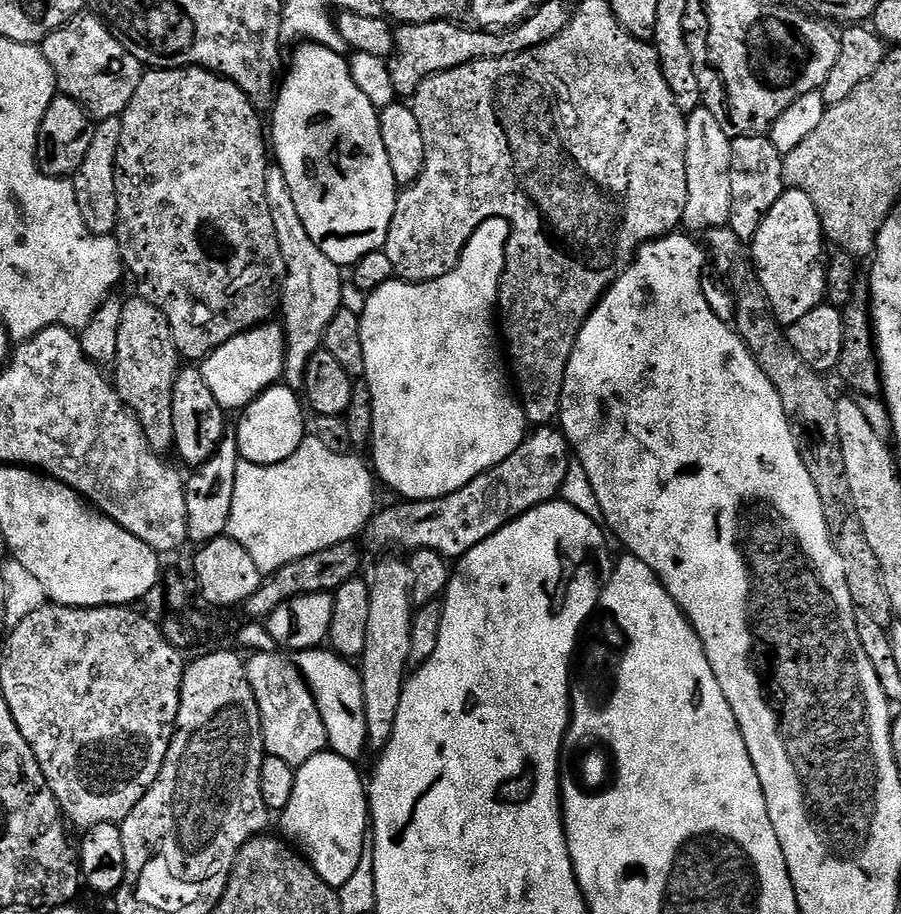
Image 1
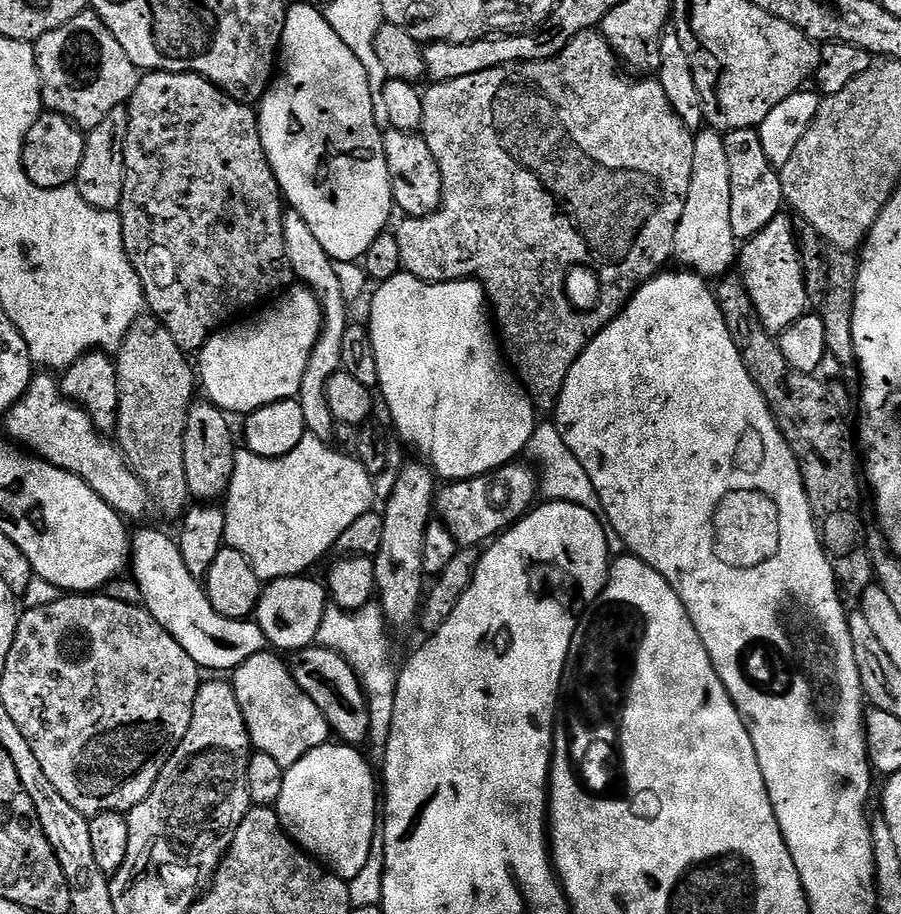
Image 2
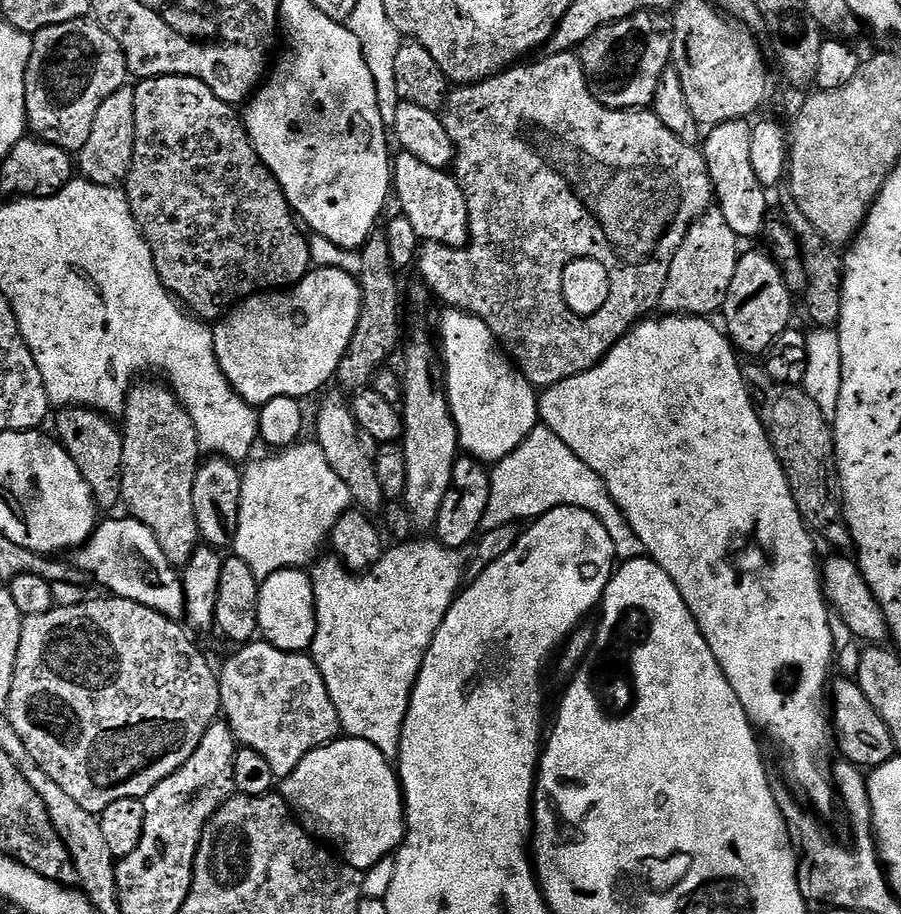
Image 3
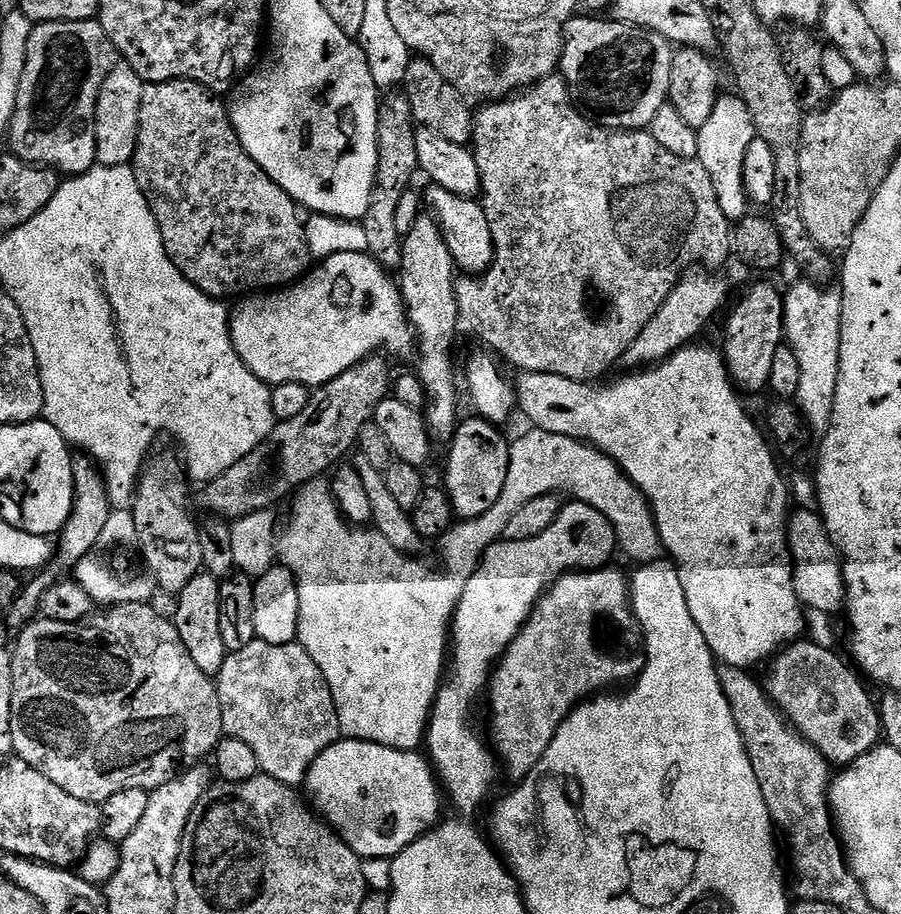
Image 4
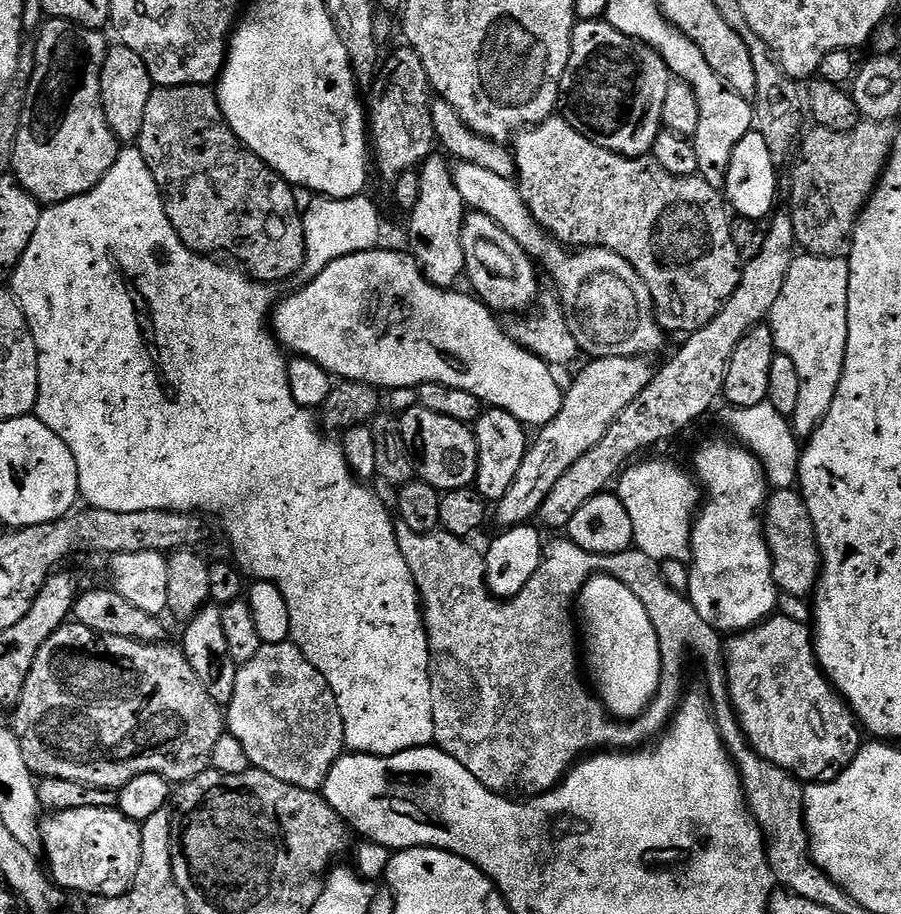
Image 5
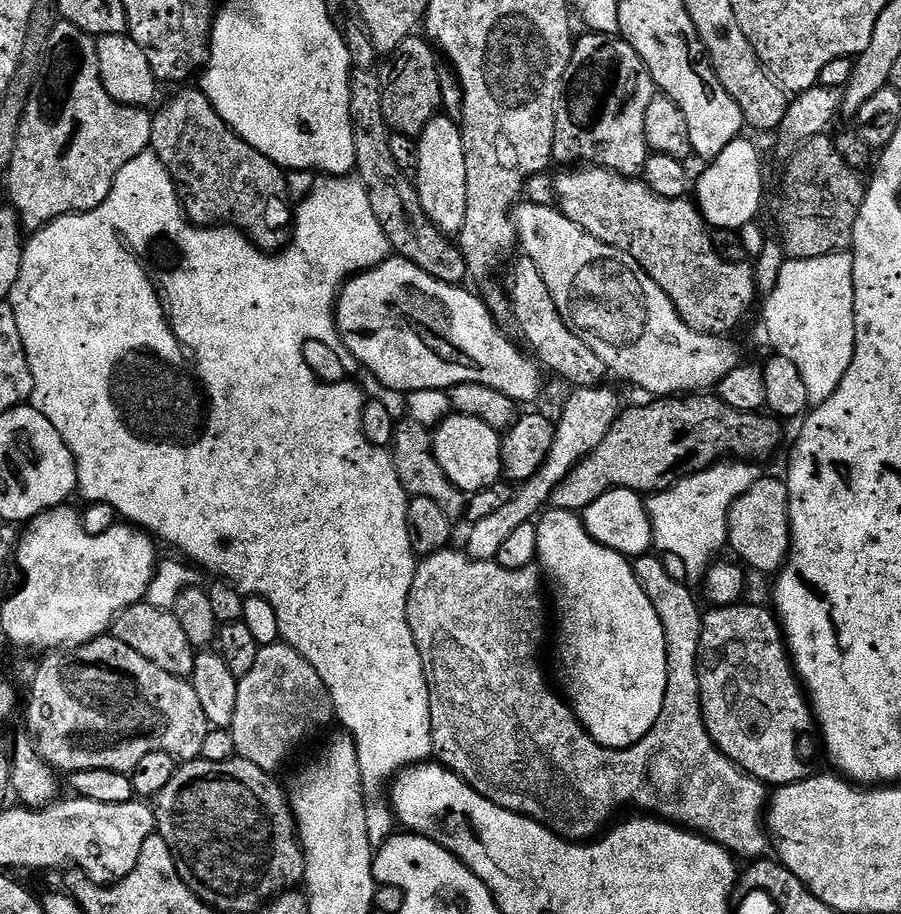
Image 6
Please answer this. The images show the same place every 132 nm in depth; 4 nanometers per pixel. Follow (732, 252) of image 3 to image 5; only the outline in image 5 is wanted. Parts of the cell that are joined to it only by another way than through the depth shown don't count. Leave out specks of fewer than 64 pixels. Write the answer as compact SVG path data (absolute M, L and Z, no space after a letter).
M597 356L587 362L589 364L577 374L576 381L567 385L562 410L535 433L522 470L518 470L518 478L514 478L504 497L495 501L496 520L501 529L527 525L537 515L558 478L598 445L615 419L653 378L654 368L643 356Z

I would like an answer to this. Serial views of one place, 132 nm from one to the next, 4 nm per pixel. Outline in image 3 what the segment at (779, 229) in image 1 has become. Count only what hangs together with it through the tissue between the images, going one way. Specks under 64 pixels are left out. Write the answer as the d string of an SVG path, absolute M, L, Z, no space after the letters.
M745 251L734 270L734 279L730 281L730 290L722 309L724 316L723 331L737 353L748 355L748 358L760 358L768 348L793 323L792 300L794 294L782 278L782 270L767 251Z

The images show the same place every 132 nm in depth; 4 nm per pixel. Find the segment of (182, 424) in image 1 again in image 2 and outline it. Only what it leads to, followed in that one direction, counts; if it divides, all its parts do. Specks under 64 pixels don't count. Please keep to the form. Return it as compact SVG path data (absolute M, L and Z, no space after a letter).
M207 398L197 399L188 411L184 435L184 461L186 486L193 501L216 502L228 491L234 474L234 458L238 451L237 445L232 445L232 428L228 425L228 420L229 417Z

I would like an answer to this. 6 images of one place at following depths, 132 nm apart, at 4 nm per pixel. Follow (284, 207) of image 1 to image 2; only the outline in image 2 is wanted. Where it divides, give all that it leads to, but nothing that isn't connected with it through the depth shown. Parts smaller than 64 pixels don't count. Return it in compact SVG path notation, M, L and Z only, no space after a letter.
M288 210L284 214L284 241L286 242L286 258L288 267L297 281L303 282L318 298L320 309L324 311L324 325L320 331L318 342L310 354L310 362L306 362L306 374L302 374L302 386L298 397L302 406L302 418L305 429L319 440L331 441L336 428L336 419L330 414L330 406L326 402L326 382L341 371L342 338L346 334L350 317L348 317L349 301L342 298L342 286L338 283L336 264L322 250L322 242L314 238L310 226L306 226L306 218L302 214Z

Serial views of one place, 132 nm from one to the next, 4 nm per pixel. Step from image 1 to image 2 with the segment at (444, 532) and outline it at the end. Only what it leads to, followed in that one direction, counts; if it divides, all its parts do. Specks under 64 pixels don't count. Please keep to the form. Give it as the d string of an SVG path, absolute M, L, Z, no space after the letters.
M520 463L503 464L496 471L487 472L484 476L475 476L472 480L457 480L445 483L437 491L434 501L435 515L438 517L439 523L444 524L446 530L450 530L450 534L456 539L456 543L460 548L487 545L489 541L499 536L501 532L508 531L517 520L527 516L533 505L537 503L537 469L531 463L529 463L530 465Z

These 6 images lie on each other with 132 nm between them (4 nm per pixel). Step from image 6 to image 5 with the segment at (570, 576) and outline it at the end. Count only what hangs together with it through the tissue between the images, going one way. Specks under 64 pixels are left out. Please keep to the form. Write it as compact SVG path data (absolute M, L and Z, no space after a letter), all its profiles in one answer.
M601 574L590 577L582 586L578 597L578 624L582 629L582 660L587 675L589 672L596 683L594 692L600 703L613 717L639 716L652 703L652 697L660 688L660 634L653 613L648 612L620 580Z

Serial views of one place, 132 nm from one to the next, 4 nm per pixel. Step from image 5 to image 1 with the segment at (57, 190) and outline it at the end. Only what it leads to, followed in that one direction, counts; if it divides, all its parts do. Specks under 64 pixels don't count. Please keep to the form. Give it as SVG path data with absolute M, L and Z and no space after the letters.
M78 15L57 32L51 32L44 40L42 51L56 75L57 89L63 95L74 98L74 102L81 104L93 121L99 122L124 115L126 106L130 106L130 98L134 98L134 90L138 90L138 82L142 82L146 68L138 62L138 58L134 58L134 54L130 54L130 50L126 50L126 46L122 46L122 42L118 42L111 28L99 15L88 15Z

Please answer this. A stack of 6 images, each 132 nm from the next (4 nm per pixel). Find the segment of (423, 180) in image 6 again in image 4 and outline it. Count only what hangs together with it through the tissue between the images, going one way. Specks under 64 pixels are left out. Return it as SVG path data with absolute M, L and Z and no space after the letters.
M421 214L414 222L414 230L402 239L404 249L398 269L398 283L408 321L412 323L418 341L418 375L426 397L428 433L437 445L444 446L451 441L458 423L456 372L452 369L452 343L456 340L456 327L459 329L462 324L456 297L458 269L435 216Z

